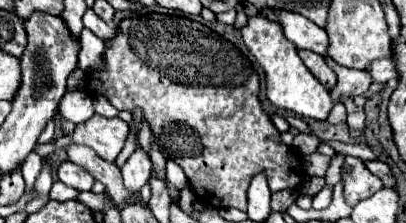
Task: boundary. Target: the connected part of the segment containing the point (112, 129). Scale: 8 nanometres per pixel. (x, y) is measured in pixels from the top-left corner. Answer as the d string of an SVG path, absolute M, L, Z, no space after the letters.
M92 115L86 123L80 123L72 137L62 137L60 145L68 145L70 141L92 147L102 159L114 161L124 147L128 135L128 125L120 117L100 117Z

